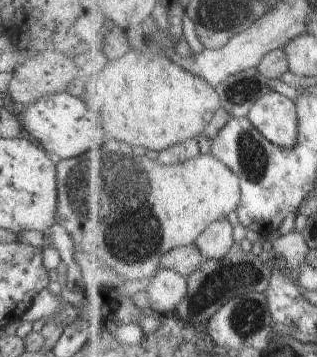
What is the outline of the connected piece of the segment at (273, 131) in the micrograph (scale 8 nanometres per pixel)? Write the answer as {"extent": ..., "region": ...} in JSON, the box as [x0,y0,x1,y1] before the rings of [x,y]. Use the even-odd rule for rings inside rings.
{"extent":[249,91,301,148],"region":[[[278,91],[265,95],[249,115],[253,124],[274,143],[285,148],[299,145],[301,117],[297,103]]]}

